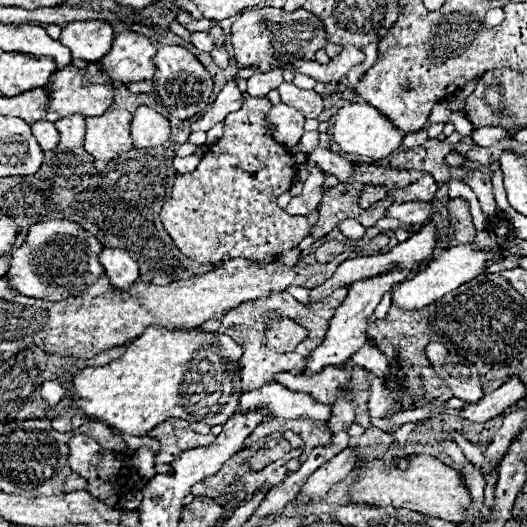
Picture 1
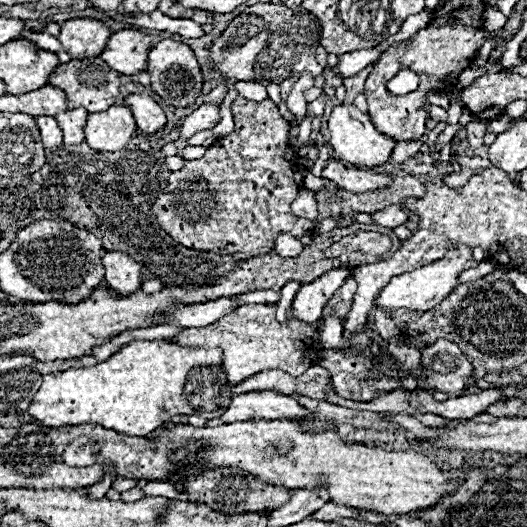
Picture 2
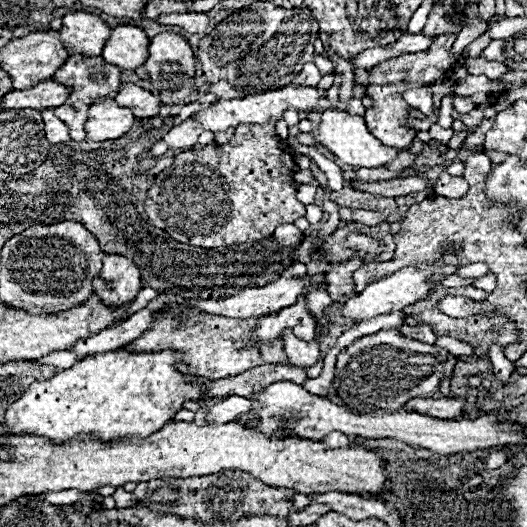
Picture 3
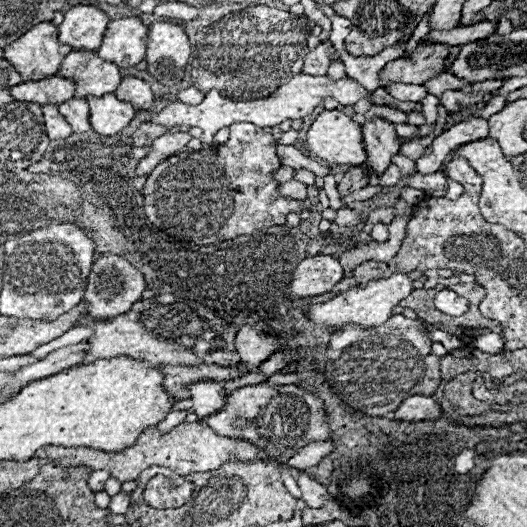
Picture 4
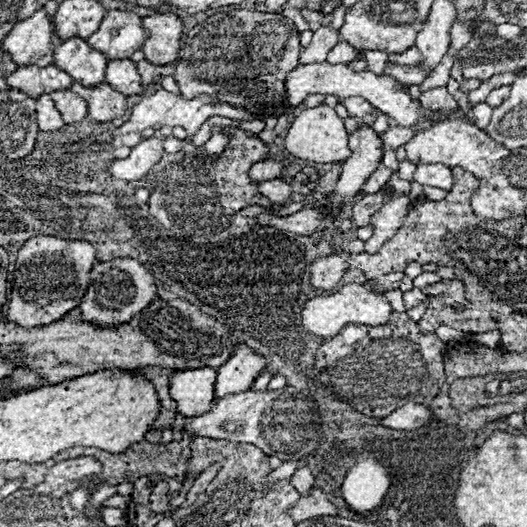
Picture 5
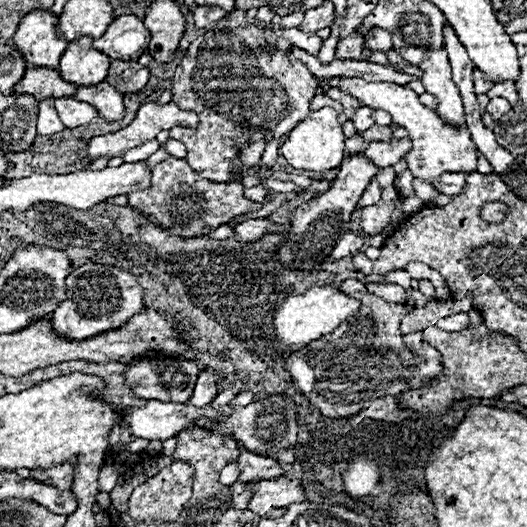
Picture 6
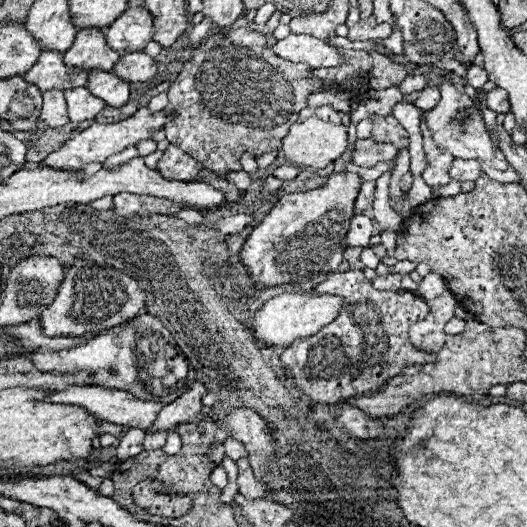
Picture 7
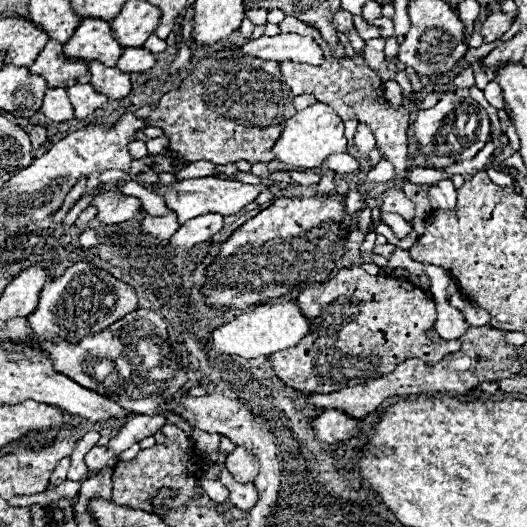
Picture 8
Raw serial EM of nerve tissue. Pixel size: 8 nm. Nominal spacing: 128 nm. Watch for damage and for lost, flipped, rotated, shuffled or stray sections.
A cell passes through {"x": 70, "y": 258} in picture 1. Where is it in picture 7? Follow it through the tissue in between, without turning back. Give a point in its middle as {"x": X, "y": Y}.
{"x": 33, "y": 284}

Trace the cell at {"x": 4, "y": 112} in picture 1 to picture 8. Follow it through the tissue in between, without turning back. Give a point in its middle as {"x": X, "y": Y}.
{"x": 63, "y": 72}

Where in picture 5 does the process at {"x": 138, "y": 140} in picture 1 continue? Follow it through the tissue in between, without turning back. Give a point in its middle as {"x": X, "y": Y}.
{"x": 123, "y": 75}

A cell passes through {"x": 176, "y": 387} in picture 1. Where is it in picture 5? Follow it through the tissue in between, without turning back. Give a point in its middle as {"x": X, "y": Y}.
{"x": 105, "y": 410}

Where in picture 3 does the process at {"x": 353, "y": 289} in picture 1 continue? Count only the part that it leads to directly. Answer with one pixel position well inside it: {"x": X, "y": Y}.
{"x": 461, "y": 231}

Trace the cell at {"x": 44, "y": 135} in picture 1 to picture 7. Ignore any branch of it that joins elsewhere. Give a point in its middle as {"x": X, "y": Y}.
{"x": 54, "y": 113}

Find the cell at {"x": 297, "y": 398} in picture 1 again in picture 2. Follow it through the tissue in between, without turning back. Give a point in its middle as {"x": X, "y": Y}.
{"x": 272, "y": 405}

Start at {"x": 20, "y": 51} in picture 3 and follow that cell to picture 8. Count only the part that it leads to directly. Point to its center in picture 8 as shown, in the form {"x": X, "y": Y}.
{"x": 50, "y": 9}

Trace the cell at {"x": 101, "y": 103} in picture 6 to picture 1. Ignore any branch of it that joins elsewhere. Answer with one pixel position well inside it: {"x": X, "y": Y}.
{"x": 107, "y": 135}

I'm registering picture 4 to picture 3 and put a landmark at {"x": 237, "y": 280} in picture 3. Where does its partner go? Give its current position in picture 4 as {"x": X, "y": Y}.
{"x": 237, "y": 280}

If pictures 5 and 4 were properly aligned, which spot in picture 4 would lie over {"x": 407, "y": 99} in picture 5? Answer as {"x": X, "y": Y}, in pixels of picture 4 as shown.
{"x": 415, "y": 102}

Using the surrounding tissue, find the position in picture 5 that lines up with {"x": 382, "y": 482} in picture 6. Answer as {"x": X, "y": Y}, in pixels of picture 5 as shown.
{"x": 385, "y": 490}

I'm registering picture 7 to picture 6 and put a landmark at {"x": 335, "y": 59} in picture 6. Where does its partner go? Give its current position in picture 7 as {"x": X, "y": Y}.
{"x": 340, "y": 54}

